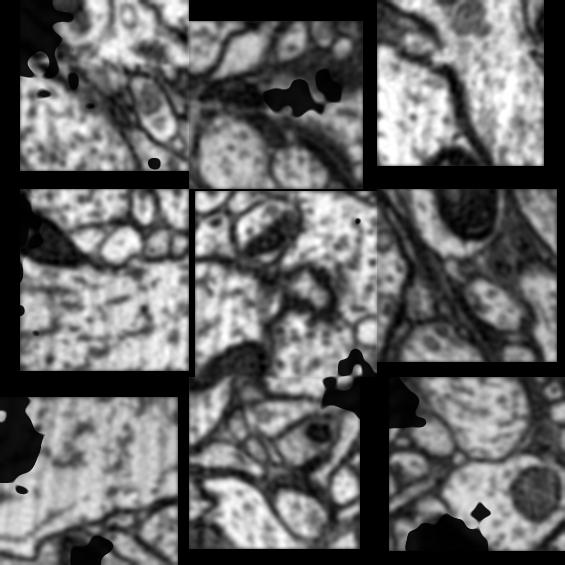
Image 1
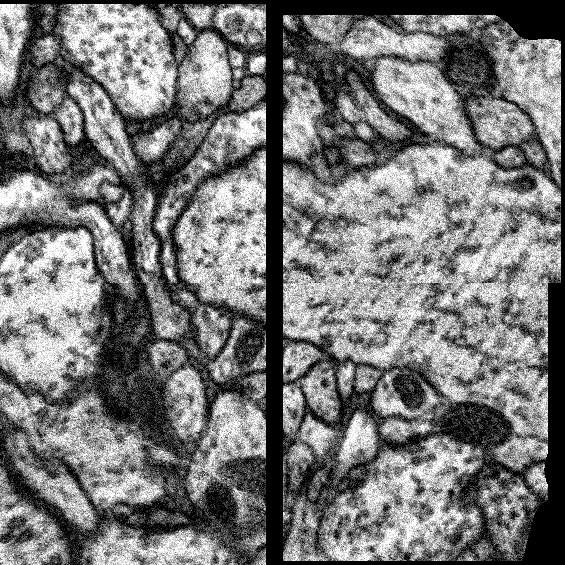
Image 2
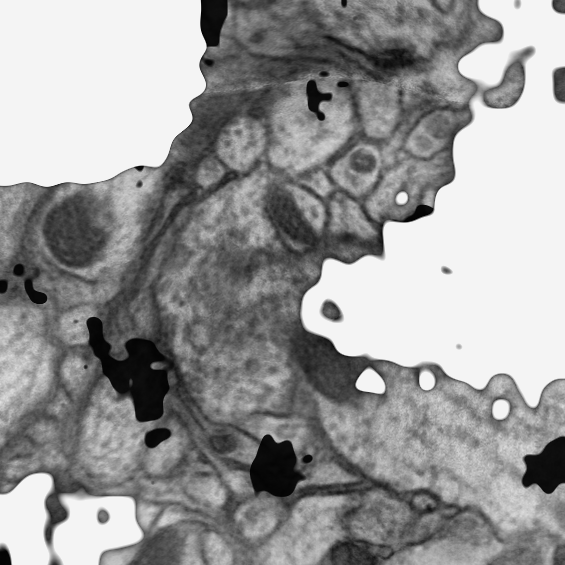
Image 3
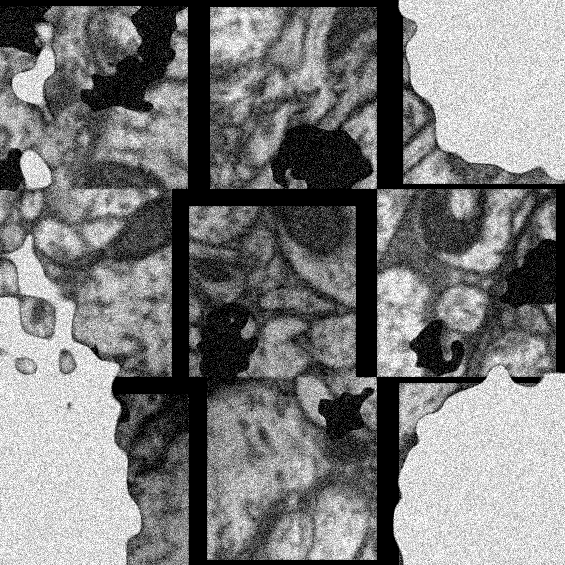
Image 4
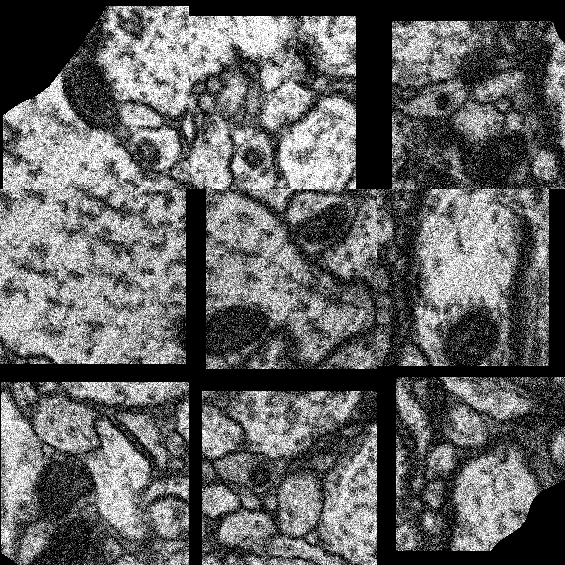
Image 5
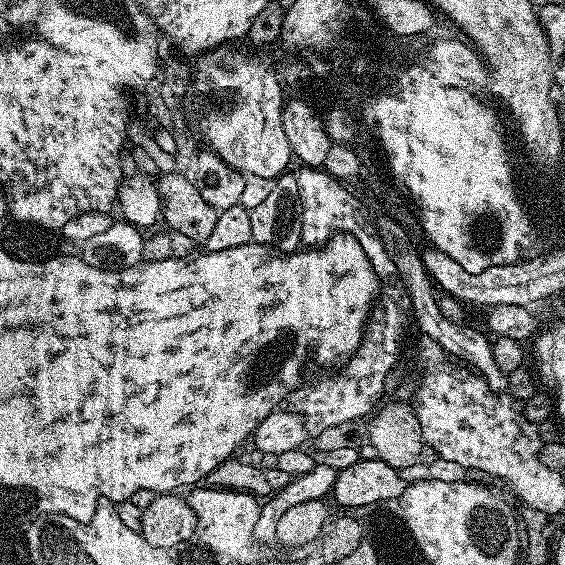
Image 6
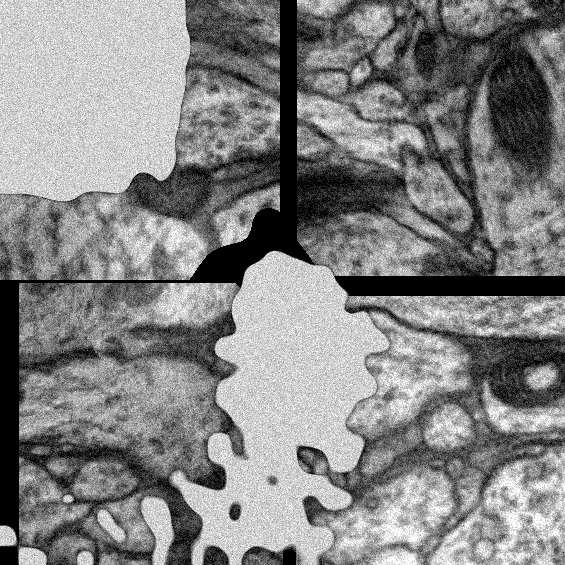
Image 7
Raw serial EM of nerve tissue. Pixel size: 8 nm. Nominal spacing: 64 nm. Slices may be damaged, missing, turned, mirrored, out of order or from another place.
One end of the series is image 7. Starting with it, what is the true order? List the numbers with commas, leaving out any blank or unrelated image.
7, 4, 1, 3, 5, 6, 2

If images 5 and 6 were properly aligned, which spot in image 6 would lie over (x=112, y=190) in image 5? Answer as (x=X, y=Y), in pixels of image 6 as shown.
(x=108, y=314)

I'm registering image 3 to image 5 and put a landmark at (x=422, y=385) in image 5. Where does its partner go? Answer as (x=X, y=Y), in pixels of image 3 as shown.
(x=121, y=314)

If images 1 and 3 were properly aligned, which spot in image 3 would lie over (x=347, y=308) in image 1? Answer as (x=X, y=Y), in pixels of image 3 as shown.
(x=222, y=308)

